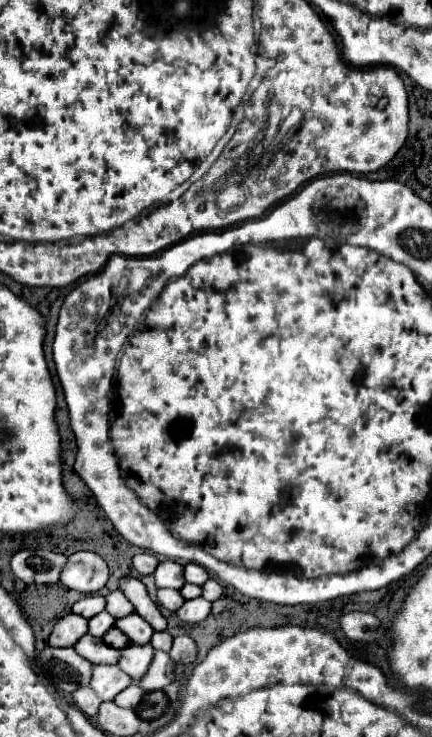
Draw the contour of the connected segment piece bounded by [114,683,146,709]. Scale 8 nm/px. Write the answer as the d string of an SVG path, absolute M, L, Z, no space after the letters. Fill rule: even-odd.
M134 683L130 687L126 687L124 691L120 691L114 699L114 703L118 703L120 707L126 707L126 709L136 709L138 703L142 701L146 691L140 691L140 687L136 687Z

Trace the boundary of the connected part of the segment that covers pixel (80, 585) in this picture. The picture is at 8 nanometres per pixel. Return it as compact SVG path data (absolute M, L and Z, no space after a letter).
M92 551L72 553L60 573L60 583L80 593L96 593L108 581L106 561Z

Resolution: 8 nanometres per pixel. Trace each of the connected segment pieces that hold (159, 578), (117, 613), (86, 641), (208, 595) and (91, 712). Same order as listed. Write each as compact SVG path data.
M162 561L154 571L156 587L170 587L170 589L182 589L184 581L184 567L176 561Z
M116 589L116 591L112 591L110 595L106 595L106 611L112 615L112 617L124 617L124 615L130 615L130 613L134 613L134 607L132 607L132 603L128 603L128 599L126 599L126 595L120 591L120 589Z
M86 633L76 645L74 645L74 649L84 657L84 659L88 659L90 663L94 663L94 665L98 665L98 663L108 663L108 665L112 665L112 663L118 663L118 655L120 655L120 651L118 649L114 649L114 647L108 647L102 639L96 639L94 635L90 635L90 633Z
M208 579L208 583L204 583L202 589L204 589L202 597L208 599L208 601L216 601L216 599L222 595L222 587L220 587L220 583L214 581L214 579Z
M80 687L80 691L74 691L72 693L72 699L76 703L76 707L86 713L88 717L94 717L98 707L100 707L100 697L96 697L96 693L90 689L90 687Z

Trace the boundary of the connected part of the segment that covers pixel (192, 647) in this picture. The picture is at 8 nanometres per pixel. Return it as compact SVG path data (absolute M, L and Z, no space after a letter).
M180 635L174 639L170 657L178 663L192 663L196 659L196 643L188 635Z

